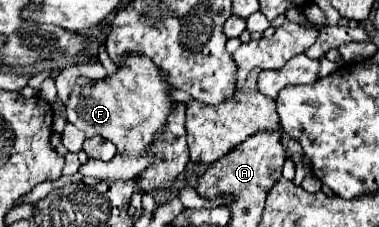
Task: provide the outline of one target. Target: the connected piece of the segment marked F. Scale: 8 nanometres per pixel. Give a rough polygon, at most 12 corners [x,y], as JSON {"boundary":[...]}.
{"boundary":[[147,56],[73,88],[67,120],[143,156],[175,100]]}

